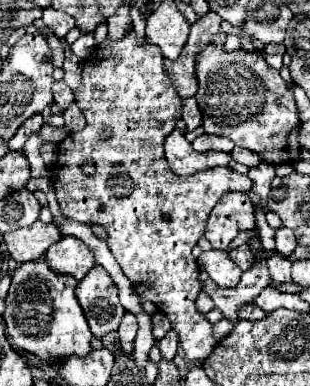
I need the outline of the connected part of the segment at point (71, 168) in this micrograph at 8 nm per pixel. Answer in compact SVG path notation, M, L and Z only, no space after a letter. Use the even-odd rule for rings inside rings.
M134 29L122 39L106 37L104 43L92 51L82 67L82 87L74 97L86 117L86 129L66 137L60 147L82 147L84 151L92 151L96 171L94 175L84 175L82 165L62 165L52 171L60 209L68 219L78 223L100 223L106 227L108 247L118 259L124 275L132 281L136 293L146 301L152 301L170 319L180 335L180 345L186 357L192 361L204 361L216 347L216 339L212 335L212 325L196 309L196 297L202 291L202 283L198 263L192 257L192 247L204 235L208 215L220 197L230 191L248 193L252 189L252 179L230 167L212 167L188 177L176 175L168 169L168 161L164 161L164 137L168 131L176 129L176 119L182 115L182 99L164 71L160 49L148 43L148 39L140 41ZM106 131L110 131L110 137L100 139Z

